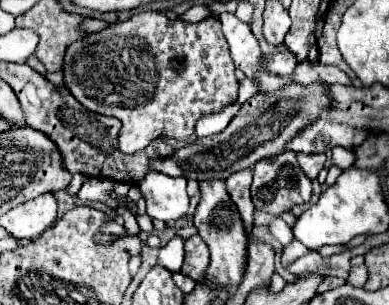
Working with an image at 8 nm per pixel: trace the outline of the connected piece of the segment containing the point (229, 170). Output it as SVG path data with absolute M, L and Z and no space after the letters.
M322 82L310 86L290 84L276 92L258 92L240 106L238 114L220 134L196 138L192 144L176 150L172 156L152 160L150 168L168 176L184 176L190 180L226 180L238 170L252 168L256 162L268 158L272 150L280 150L292 132L300 130L308 118L314 118L320 112L320 106L328 106L328 98L324 98L324 86L326 84Z

